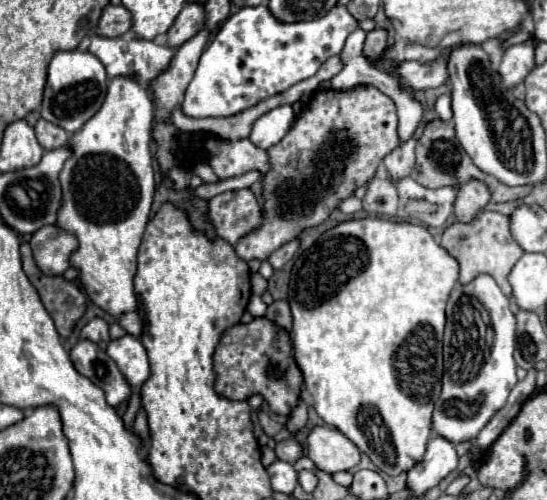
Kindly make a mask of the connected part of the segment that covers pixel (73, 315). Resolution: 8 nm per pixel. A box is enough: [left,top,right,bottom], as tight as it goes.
[20,241,86,339]

